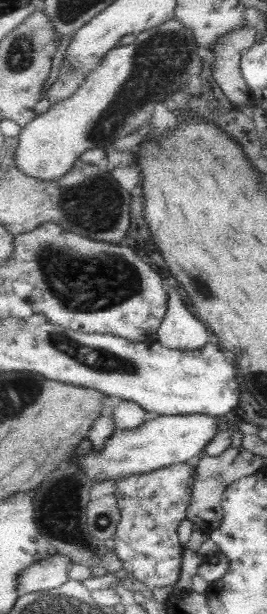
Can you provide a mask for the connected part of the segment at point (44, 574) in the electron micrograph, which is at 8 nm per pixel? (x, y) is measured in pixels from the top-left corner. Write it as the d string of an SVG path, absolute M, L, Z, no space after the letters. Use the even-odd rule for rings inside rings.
M62 554L50 556L32 564L19 576L20 594L52 590L70 580L71 559Z

